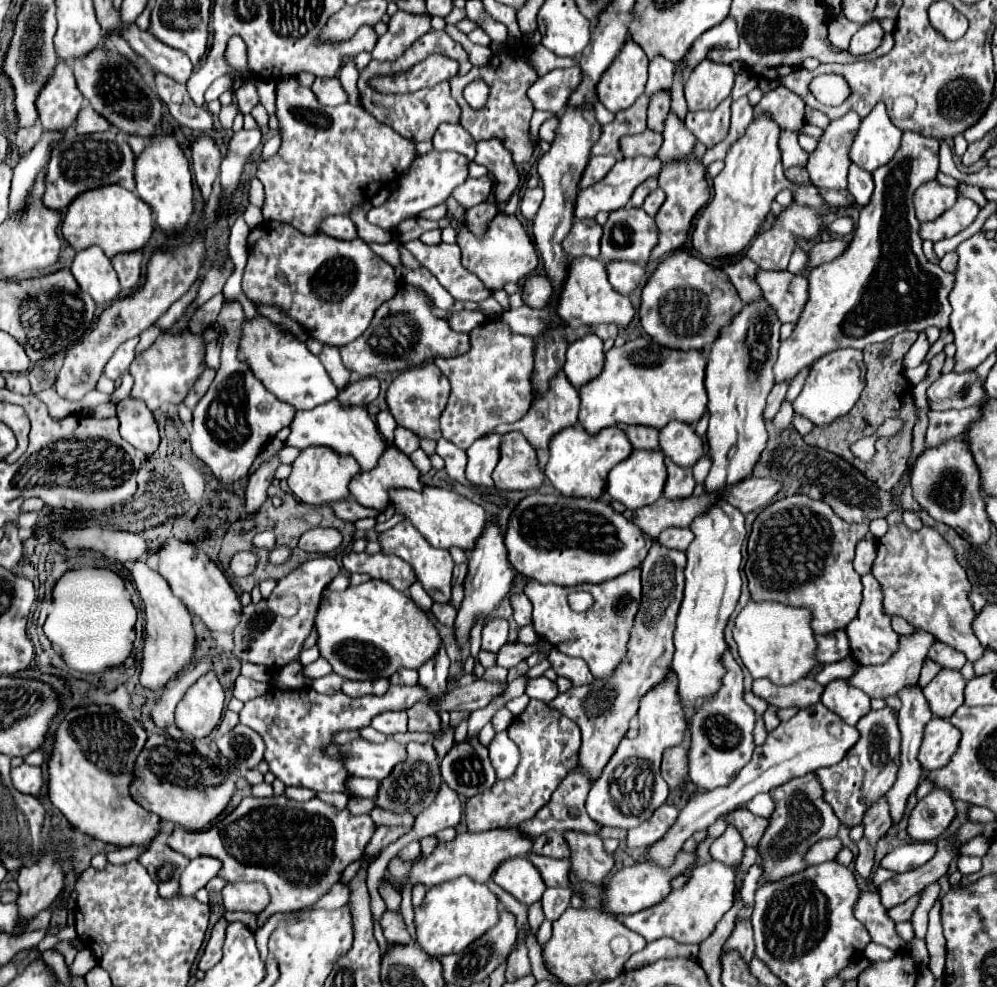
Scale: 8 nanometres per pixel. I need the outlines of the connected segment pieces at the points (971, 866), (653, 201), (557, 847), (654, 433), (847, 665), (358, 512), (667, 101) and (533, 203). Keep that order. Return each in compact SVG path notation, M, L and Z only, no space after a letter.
M959 856L957 868L959 868L959 872L965 874L965 876L967 876L967 874L973 874L973 872L981 870L981 858L977 858L977 856Z
M657 188L655 192L651 192L643 204L643 210L649 214L649 216L655 216L657 210L661 208L661 204L665 202L665 192L661 188Z
M545 832L537 836L533 844L533 852L539 856L549 856L549 858L569 858L569 844L559 832Z
M621 426L627 434L629 442L635 450L661 450L659 446L659 430L655 428L637 428L637 426Z
M852 655L847 656L845 659L823 666L823 669L815 676L815 681L826 686L831 680L843 678L848 679L851 677L858 668L857 661Z
M339 500L339 502L333 502L331 504L331 510L335 514L335 518L341 518L341 520L349 520L349 522L355 522L359 518L367 518L367 516L377 516L379 512L373 510L373 508L365 508L361 504L357 504L355 500Z
M659 90L659 92L651 94L649 108L647 108L647 116L649 116L647 128L661 132L669 108L671 108L671 90Z
M527 188L523 198L521 198L521 214L527 220L531 220L537 214L537 210L539 210L541 200L543 200L543 188L533 188L533 190Z

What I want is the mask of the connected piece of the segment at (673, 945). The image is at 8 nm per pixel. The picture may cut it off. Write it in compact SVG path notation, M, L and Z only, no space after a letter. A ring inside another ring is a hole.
M659 938L655 942L649 942L647 948L643 948L641 952L633 954L625 964L625 970L641 968L659 958L677 958L677 956L697 958L697 952L699 952L699 944L681 944L681 942L675 942L673 938Z

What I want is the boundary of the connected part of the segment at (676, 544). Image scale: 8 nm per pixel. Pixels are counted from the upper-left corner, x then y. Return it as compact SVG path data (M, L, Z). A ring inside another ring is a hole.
M669 528L667 532L661 532L661 536L657 538L661 544L665 544L667 548L675 548L675 550L687 550L689 544L693 542L695 534L691 532L691 528Z

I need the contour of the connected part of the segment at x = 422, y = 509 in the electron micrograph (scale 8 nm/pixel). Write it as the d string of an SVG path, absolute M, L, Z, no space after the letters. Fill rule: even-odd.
M425 486L423 492L415 490L397 490L393 492L393 508L397 514L403 514L413 526L433 544L435 548L451 548L457 546L461 550L473 550L479 536L487 526L487 512L483 506L467 500L455 490Z

